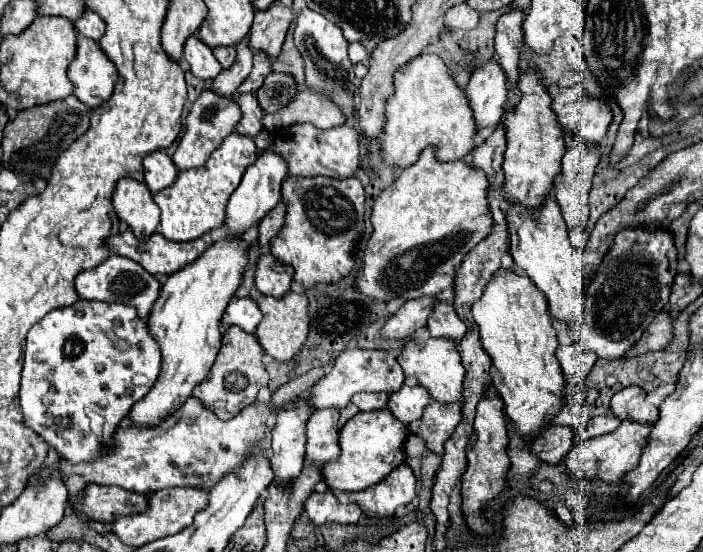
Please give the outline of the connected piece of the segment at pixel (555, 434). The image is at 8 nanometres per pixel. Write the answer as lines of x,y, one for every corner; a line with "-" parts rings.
546,427
540,431
540,435
536,439
532,439
528,443
528,449
544,463
550,465
558,465
564,455
568,453
568,449
572,447
574,441
574,433
568,427

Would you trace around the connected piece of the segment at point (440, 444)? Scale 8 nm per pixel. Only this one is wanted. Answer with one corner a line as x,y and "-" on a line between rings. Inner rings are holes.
432,399
430,405
426,407
416,435
424,437
426,447
432,453
436,455
444,453
446,439
452,437
456,425
462,421
462,407
464,407
464,399
454,403
438,403
436,399

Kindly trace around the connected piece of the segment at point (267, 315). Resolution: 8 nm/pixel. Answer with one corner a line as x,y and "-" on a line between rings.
288,291
282,299
274,299
268,295
262,295
258,299
258,307
264,313
264,319
258,325
256,337
264,351
274,357
276,361
290,361
294,355
298,355
308,339
310,331
310,317
308,317
308,299
306,295
296,295

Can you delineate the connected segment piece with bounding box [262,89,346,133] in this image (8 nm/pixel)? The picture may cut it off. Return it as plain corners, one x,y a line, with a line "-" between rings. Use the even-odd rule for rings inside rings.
300,91
288,105
274,113
264,113
262,125
266,131
276,131
280,127
288,127
294,123
312,123
320,129
330,129
336,125
346,123
346,117
332,105
332,101
326,101
324,97
312,93
312,91

